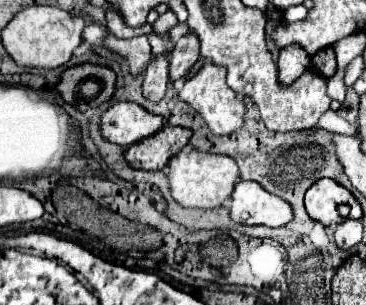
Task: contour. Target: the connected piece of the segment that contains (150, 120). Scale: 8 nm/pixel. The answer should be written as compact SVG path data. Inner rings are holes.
M116 102L102 114L102 136L122 146L154 136L162 126L162 116L156 116L134 102Z

